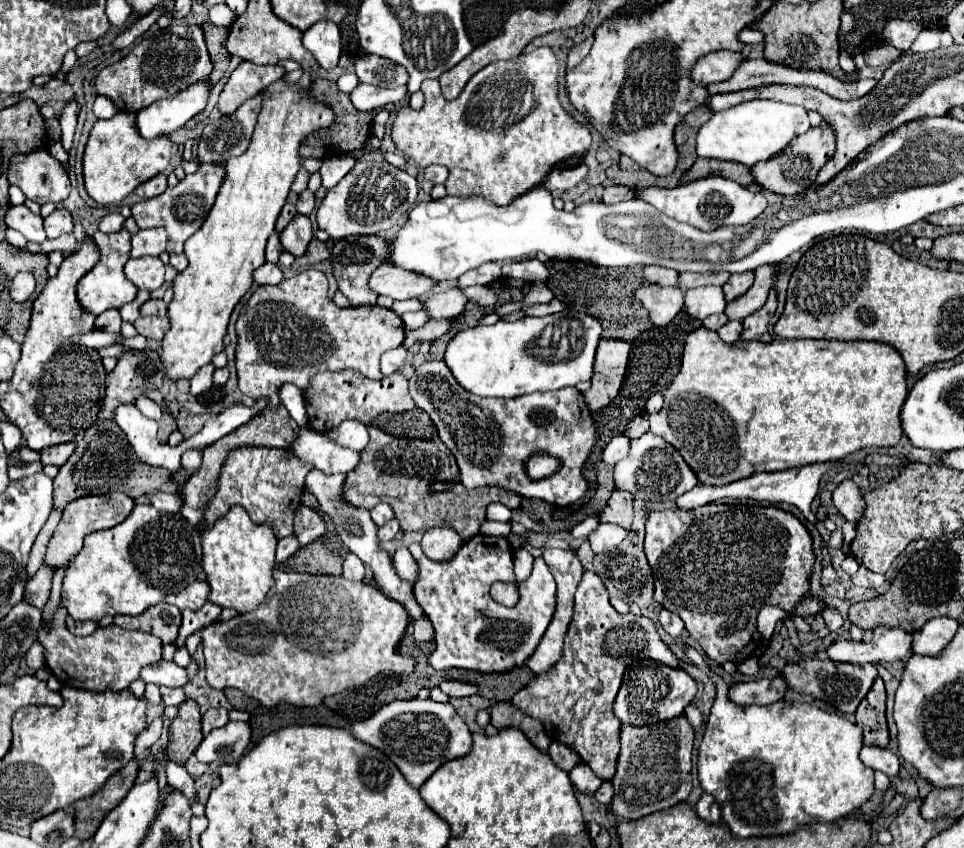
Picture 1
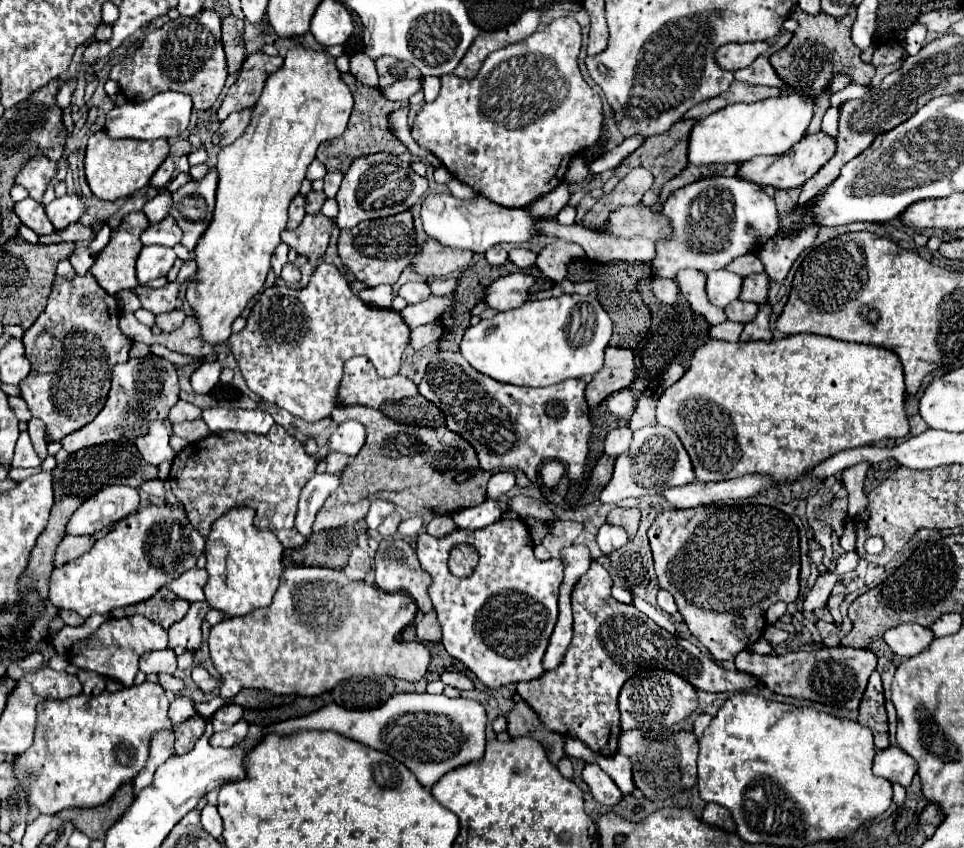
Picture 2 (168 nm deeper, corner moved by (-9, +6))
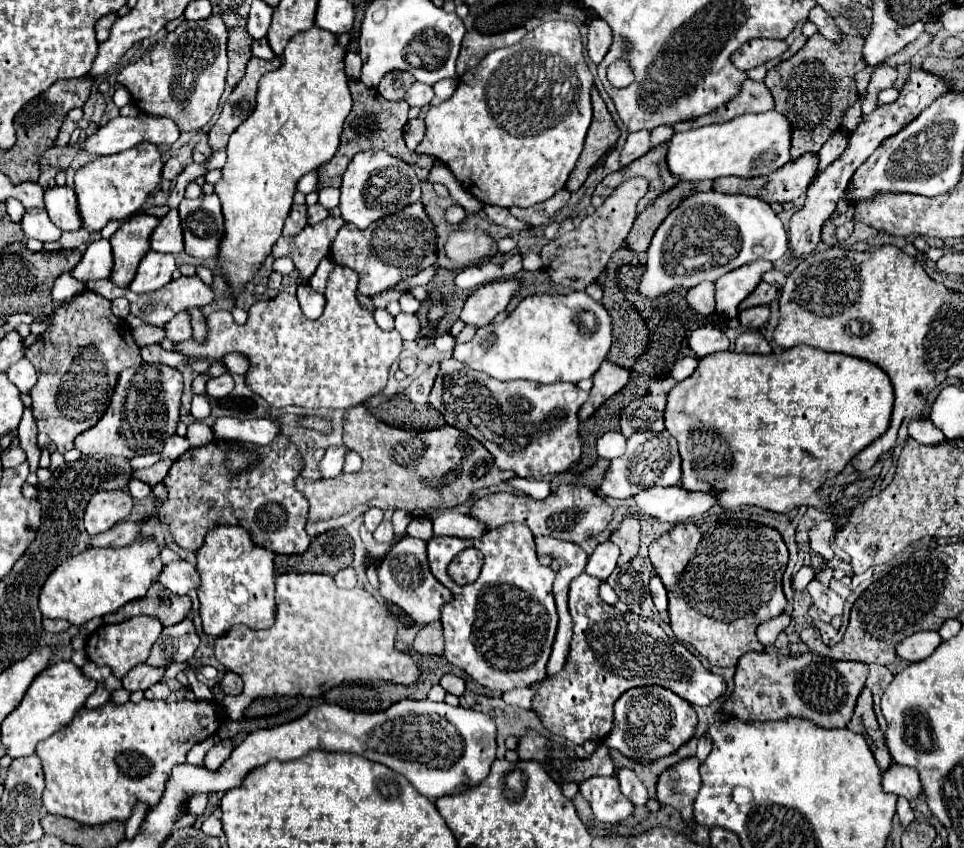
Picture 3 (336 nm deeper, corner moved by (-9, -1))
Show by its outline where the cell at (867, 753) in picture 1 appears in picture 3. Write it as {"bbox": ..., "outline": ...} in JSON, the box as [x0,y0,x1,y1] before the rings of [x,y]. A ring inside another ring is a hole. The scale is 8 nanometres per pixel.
{"bbox":[882,763,920,801],"outline":[[[892,763],[884,773],[882,773],[882,787],[886,793],[902,795],[908,801],[918,797],[920,793],[920,781],[918,781],[918,771]]]}

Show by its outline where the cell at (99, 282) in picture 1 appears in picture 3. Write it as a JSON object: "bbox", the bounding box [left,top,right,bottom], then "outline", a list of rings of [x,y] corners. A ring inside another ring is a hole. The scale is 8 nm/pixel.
{"bbox":[110,215,158,287],"outline":[[[138,215],[126,221],[110,239],[114,253],[114,267],[110,273],[110,281],[118,287],[128,287],[136,275],[136,267],[142,257],[150,251],[148,237],[152,229],[158,225],[156,217]]]}

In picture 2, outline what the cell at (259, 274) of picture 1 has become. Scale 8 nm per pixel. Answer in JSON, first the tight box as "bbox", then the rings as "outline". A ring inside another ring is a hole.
{"bbox":[280,262,300,284],"outline":[[[288,262],[288,264],[282,268],[280,278],[282,278],[286,284],[298,284],[298,280],[300,280],[300,270],[298,270],[294,264]]]}

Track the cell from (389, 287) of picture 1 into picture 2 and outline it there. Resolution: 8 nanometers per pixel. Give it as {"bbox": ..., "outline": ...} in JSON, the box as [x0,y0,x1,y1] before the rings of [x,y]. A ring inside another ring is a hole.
{"bbox":[412,240,474,278],"outline":[[[426,240],[426,248],[416,254],[412,266],[426,278],[448,278],[464,270],[474,258],[474,252],[442,248],[438,240]]]}

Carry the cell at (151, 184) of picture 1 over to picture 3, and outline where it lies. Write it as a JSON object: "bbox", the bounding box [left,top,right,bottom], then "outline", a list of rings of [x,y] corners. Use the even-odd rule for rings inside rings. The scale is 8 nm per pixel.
{"bbox":[162,157,182,181],"outline":[[[172,157],[172,159],[166,161],[166,165],[164,165],[164,169],[162,169],[162,179],[174,181],[180,173],[182,173],[182,165]]]}

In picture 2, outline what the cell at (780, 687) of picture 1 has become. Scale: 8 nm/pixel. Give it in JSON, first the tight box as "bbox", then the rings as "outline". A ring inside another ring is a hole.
{"bbox":[516,562,758,756],"outline":[[[592,562],[590,570],[572,590],[574,636],[564,660],[558,668],[540,678],[516,684],[516,692],[534,708],[542,724],[552,732],[576,738],[602,756],[612,756],[622,732],[618,712],[620,688],[632,674],[644,668],[670,670],[688,680],[696,690],[700,688],[704,692],[746,690],[758,684],[758,680],[748,674],[716,666],[714,660],[700,652],[692,642],[666,632],[634,606],[614,600],[610,588],[610,574],[598,562]],[[604,748],[606,752],[602,752]]]}

